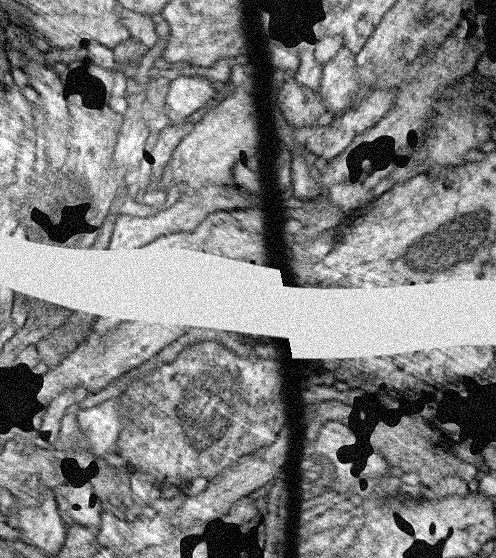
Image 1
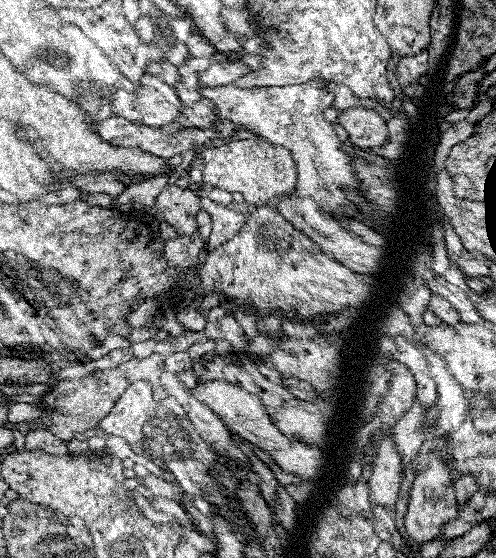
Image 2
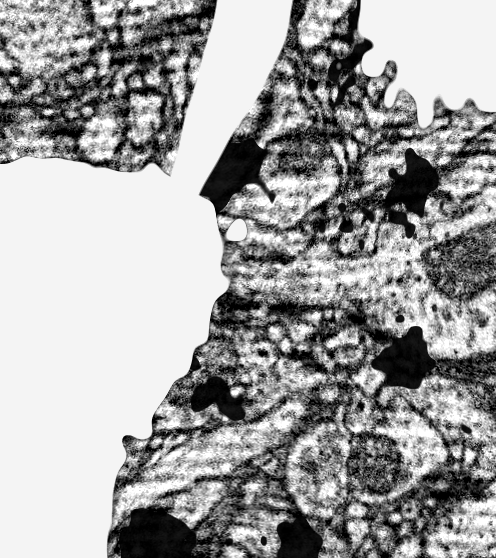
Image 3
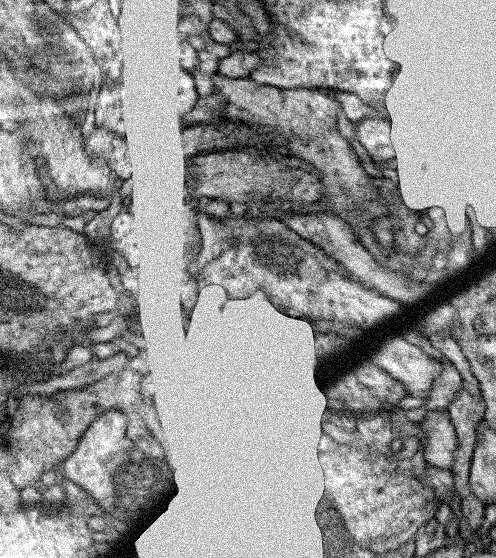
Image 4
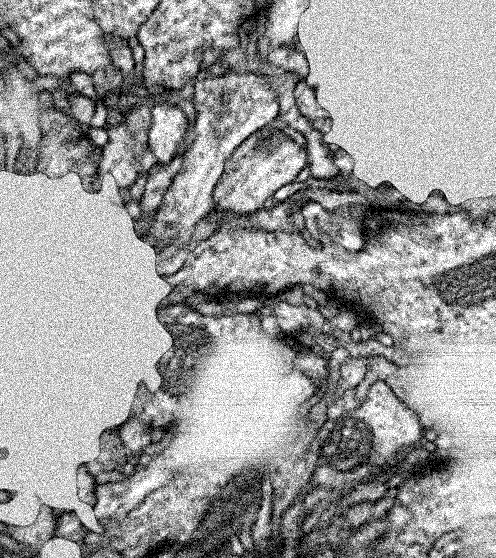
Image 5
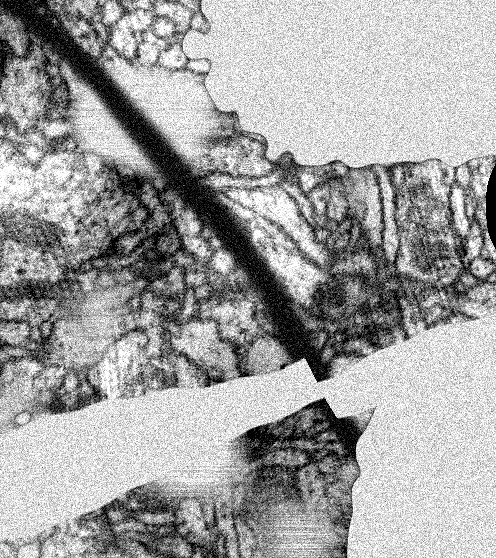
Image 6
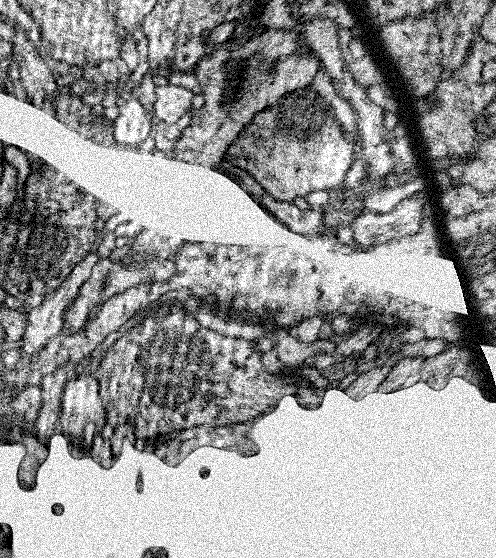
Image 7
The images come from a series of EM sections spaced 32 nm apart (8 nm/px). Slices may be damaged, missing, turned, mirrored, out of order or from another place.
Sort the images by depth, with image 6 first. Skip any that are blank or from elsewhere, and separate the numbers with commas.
6, 4, 2, 1, 5, 7, 3

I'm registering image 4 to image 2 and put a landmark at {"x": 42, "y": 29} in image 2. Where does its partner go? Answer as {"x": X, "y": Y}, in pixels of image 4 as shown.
{"x": 44, "y": 34}

